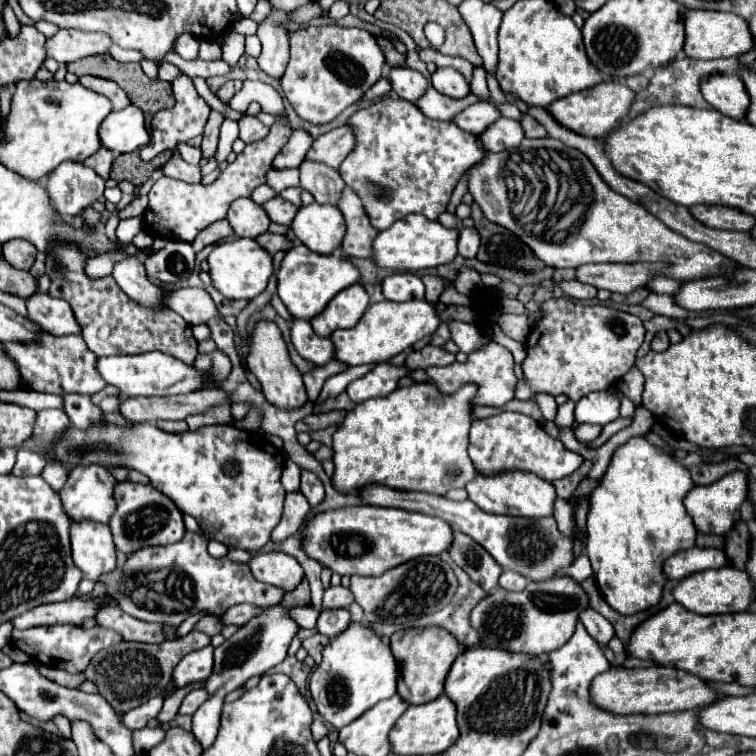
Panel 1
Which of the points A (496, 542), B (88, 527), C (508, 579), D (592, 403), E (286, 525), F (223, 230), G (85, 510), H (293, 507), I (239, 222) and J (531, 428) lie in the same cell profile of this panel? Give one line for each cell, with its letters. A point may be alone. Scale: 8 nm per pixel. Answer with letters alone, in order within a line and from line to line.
A
B
C
D
E H
F
G
I
J

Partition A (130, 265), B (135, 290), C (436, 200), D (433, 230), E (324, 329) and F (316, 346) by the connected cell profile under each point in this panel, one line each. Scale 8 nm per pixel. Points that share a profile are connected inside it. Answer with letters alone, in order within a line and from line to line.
A B
C
D
E
F

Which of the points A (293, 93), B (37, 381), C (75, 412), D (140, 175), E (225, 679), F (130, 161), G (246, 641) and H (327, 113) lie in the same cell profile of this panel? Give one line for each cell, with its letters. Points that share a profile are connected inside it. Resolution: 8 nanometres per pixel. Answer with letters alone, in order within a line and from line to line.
A H
B
C
D F
E G

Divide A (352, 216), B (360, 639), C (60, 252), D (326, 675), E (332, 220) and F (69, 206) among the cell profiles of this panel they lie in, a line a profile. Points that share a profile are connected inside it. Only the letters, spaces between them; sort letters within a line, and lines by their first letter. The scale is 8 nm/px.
A
B D
C
E
F

